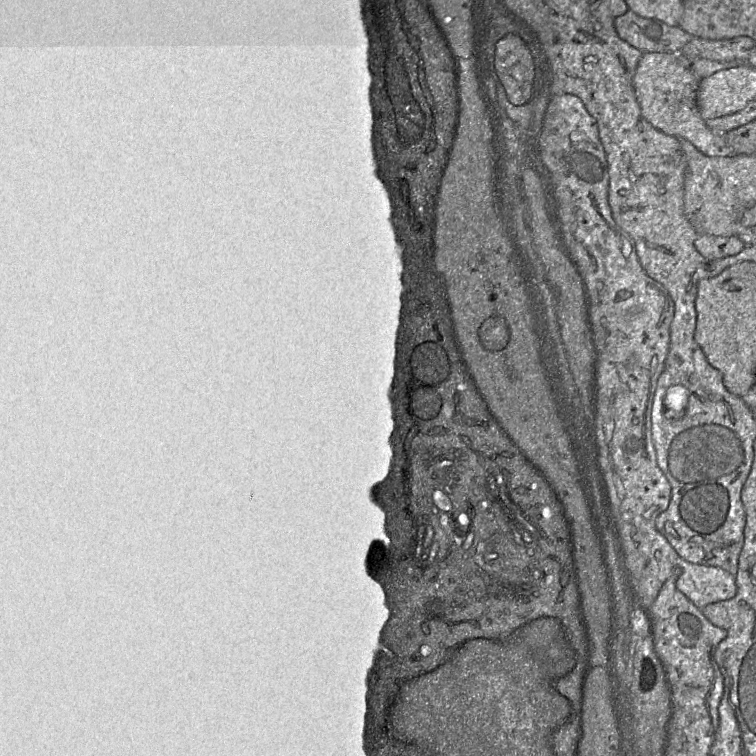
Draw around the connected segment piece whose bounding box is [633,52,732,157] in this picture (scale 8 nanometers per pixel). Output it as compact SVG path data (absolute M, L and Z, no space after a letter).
M643 53L633 76L633 87L643 117L656 129L691 142L707 156L730 156L732 150L724 134L711 130L701 117L696 102L700 79L690 68L691 61L680 53Z

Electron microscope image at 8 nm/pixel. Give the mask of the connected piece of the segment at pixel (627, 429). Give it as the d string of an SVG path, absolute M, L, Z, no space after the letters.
M571 94L551 96L538 138L538 150L551 177L555 217L563 245L585 285L589 324L596 352L594 406L597 460L607 485L634 597L638 605L649 608L663 583L675 569L680 569L676 586L698 608L731 599L737 592L734 575L719 567L683 559L656 527L657 517L669 505L671 486L657 464L651 431L652 407L657 381L669 351L674 304L667 291L646 275L636 256L633 241L617 225L612 215L608 202L608 165L597 122L578 97Z

